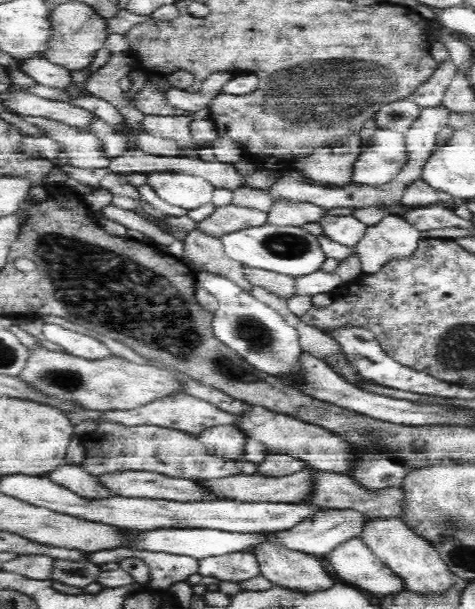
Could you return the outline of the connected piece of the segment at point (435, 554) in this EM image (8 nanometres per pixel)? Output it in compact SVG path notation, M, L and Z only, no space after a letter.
M398 515L370 517L364 523L359 537L386 566L406 581L408 591L442 592L451 588L459 580L453 572L450 572L440 553L426 542L426 539L416 536Z

